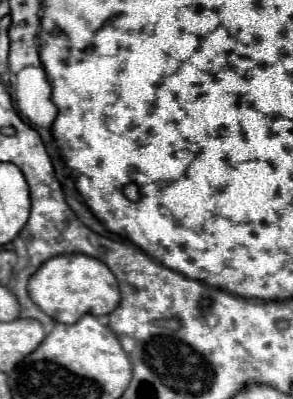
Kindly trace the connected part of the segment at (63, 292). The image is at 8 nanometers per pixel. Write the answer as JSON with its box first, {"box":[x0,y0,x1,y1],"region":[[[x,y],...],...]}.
{"box":[29,253,121,325],"region":[[[83,253],[57,255],[47,259],[29,279],[29,297],[49,317],[67,325],[79,321],[79,317],[83,317],[85,313],[107,315],[121,301],[117,279],[111,273],[111,269],[103,261]]]}

